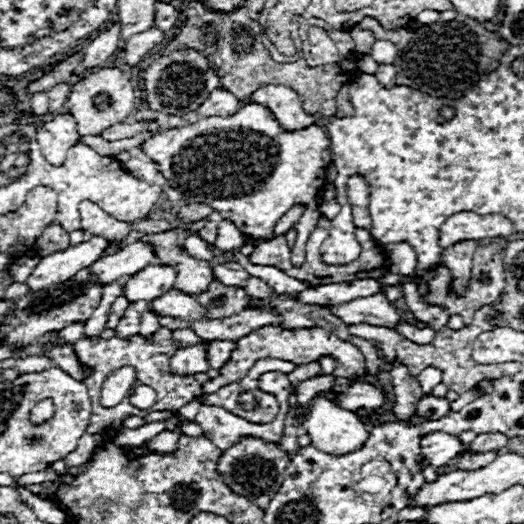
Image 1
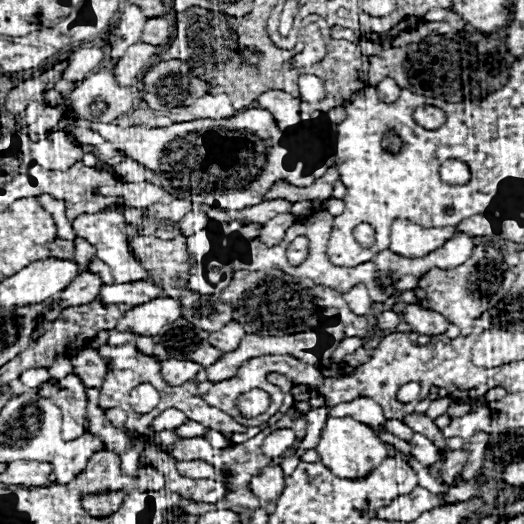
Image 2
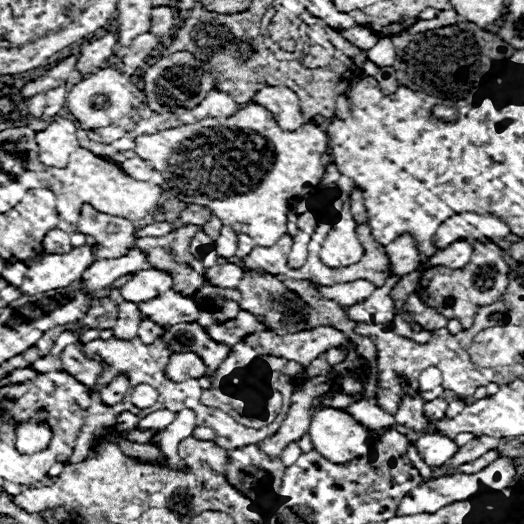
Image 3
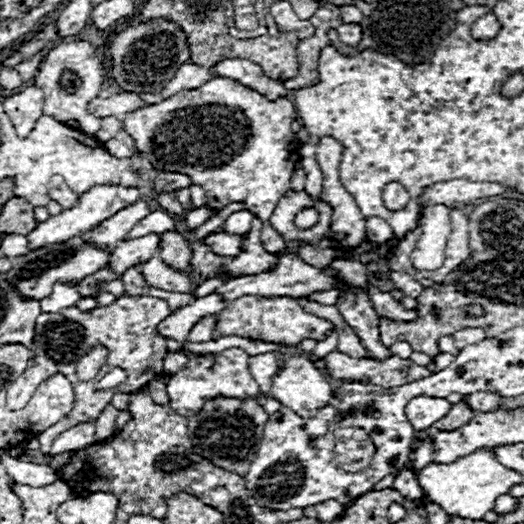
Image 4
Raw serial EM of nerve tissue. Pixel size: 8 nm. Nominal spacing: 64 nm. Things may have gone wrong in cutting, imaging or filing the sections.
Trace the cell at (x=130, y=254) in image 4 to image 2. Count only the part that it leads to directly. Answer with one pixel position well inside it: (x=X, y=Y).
(x=146, y=291)

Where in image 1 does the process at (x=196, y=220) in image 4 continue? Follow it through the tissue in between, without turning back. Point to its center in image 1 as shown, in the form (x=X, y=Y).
(x=281, y=283)

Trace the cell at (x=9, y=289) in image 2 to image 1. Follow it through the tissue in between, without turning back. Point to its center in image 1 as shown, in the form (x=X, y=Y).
(x=57, y=268)

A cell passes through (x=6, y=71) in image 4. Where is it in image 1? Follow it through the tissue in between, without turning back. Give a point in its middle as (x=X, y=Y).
(x=39, y=102)

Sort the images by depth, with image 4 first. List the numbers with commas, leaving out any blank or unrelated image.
4, 1, 3, 2

